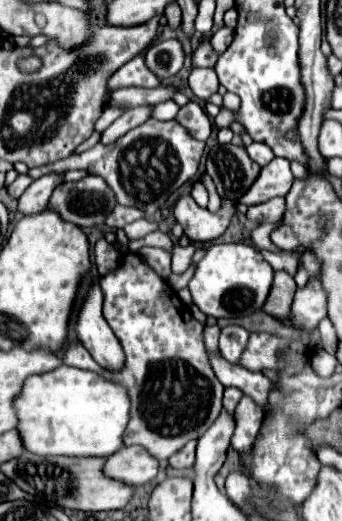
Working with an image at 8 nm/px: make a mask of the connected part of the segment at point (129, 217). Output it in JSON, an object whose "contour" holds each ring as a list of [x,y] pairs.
{"contour":[[[115,206],[115,210],[109,214],[107,226],[109,228],[123,228],[129,222],[135,222],[139,218],[145,218],[145,214],[137,208],[127,208],[127,206]]]}

